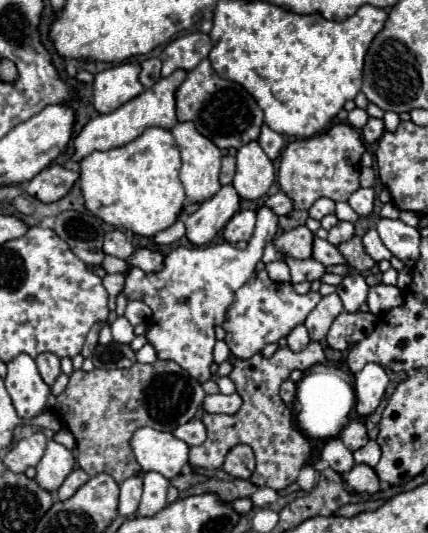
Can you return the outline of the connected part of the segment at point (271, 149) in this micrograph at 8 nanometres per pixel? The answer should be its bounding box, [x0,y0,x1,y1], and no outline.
[258,124,284,160]

